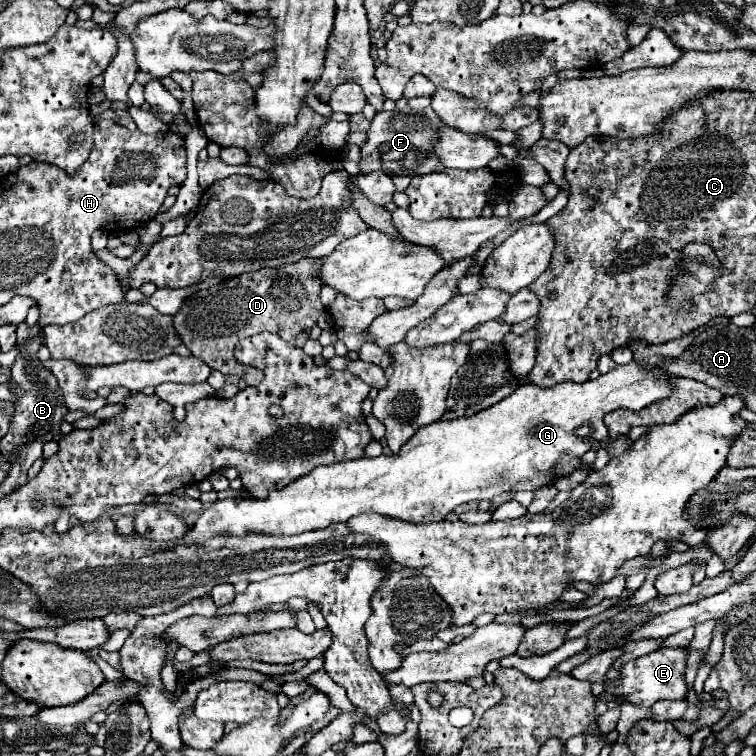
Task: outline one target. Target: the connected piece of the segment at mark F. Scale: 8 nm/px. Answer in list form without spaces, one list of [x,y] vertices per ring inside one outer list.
[[[424,108],[422,112],[402,114],[402,112],[378,112],[370,124],[366,144],[360,146],[360,172],[370,174],[376,170],[386,172],[398,192],[404,192],[410,180],[418,174],[434,172],[440,164],[440,158],[432,154],[432,130],[436,126],[444,126],[432,108]]]

